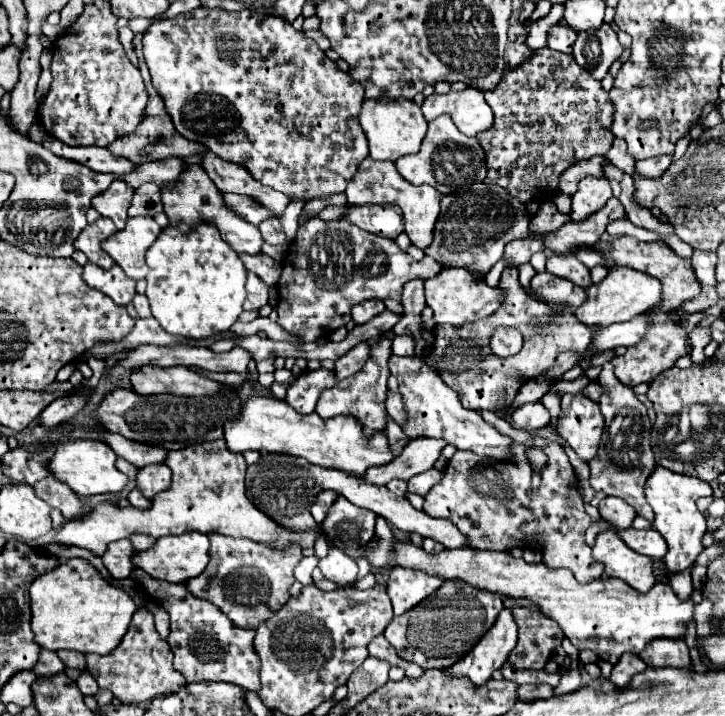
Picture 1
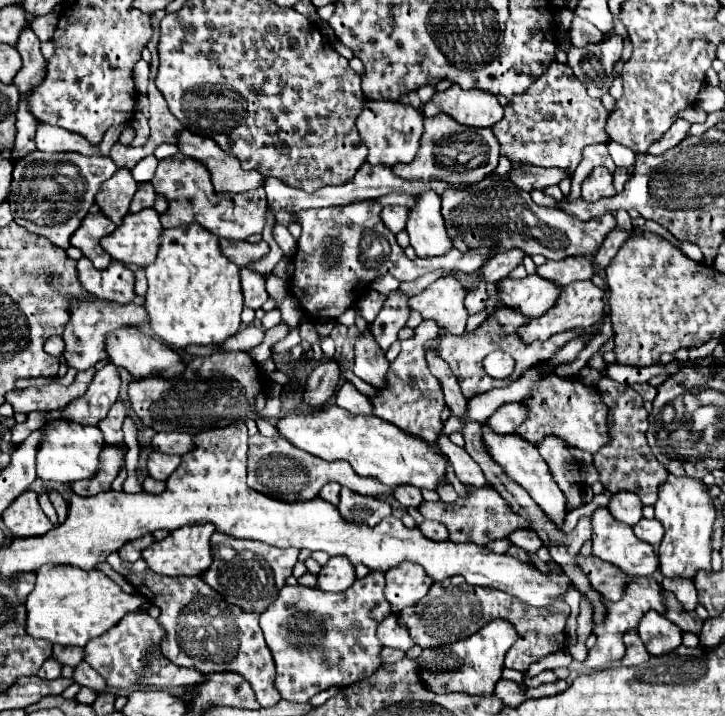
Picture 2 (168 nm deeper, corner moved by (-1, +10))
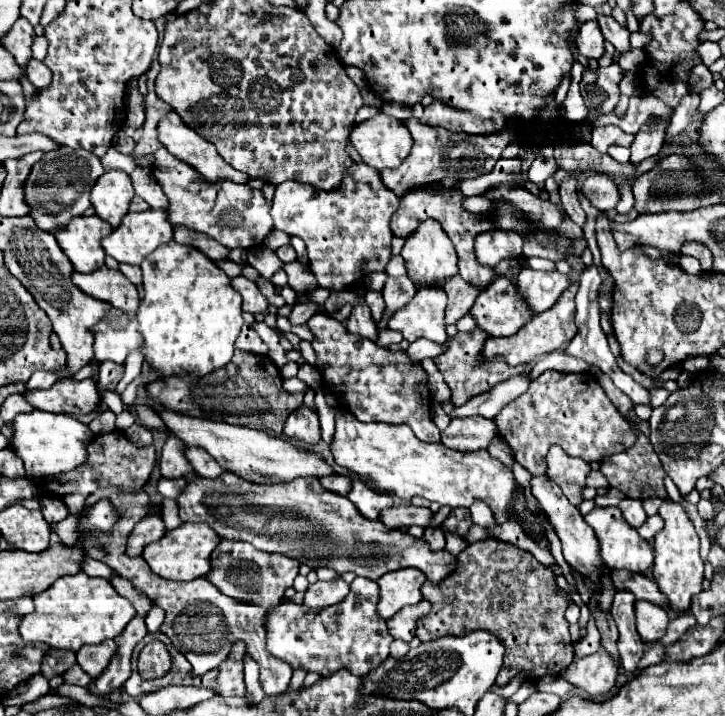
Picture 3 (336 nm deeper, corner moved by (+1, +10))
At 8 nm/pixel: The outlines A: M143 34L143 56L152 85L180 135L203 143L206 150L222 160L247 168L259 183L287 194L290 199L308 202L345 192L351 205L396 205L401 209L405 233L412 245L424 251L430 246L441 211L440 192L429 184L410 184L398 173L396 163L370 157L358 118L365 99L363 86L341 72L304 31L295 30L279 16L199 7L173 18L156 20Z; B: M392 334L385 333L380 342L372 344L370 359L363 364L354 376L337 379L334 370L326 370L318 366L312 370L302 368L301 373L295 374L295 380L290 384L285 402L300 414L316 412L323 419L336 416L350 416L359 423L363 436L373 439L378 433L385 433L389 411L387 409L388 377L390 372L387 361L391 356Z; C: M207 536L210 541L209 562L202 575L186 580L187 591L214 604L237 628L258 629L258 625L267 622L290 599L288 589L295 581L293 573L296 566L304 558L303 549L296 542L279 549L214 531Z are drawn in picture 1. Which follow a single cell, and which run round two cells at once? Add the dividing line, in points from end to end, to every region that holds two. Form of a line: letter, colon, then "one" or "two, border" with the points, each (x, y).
A: two, border (369, 155), (357, 166), (353, 176), (347, 183), (345, 191)
B: two, border (339, 381), (319, 396), (314, 407), (315, 411)
C: one

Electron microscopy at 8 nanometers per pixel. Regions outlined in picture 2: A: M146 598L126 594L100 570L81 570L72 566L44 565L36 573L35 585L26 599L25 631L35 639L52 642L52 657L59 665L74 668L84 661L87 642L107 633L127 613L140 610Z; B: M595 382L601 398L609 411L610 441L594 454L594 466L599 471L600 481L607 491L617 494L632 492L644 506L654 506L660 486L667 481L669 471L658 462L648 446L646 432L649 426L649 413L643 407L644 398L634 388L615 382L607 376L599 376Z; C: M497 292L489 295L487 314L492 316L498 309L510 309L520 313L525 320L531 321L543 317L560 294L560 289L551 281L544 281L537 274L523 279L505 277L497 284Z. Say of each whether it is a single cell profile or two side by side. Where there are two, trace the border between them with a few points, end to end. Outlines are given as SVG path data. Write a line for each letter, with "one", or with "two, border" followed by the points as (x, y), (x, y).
A: two, border (52, 645), (72, 644), (83, 647)
B: one
C: one

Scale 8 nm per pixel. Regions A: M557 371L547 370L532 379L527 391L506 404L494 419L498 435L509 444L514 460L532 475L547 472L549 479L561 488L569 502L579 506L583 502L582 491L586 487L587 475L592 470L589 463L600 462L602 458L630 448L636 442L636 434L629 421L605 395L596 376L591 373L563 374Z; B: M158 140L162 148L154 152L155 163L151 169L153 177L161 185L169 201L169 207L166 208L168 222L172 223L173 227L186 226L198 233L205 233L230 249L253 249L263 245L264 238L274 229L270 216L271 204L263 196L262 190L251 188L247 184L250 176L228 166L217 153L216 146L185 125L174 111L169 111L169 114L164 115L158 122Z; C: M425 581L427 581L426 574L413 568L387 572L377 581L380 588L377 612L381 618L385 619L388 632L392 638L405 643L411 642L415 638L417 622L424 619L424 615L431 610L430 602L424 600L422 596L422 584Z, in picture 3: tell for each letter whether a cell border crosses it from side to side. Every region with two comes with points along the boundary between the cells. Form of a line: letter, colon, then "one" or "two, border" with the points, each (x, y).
A: two, border (588, 463), (580, 457), (570, 455), (560, 446), (554, 444), (545, 456), (547, 471)
B: two, border (162, 147), (188, 163), (208, 181), (228, 179), (238, 183), (246, 183)
C: two, border (422, 599), (416, 603), (404, 605), (386, 621)

